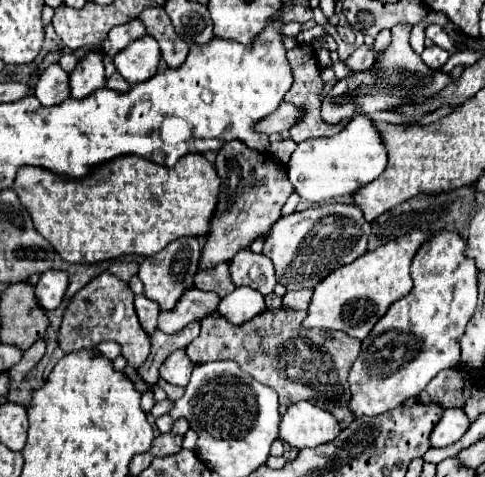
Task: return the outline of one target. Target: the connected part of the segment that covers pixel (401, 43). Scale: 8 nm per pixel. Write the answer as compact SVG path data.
M397 24L391 28L393 42L383 52L383 58L375 62L375 74L373 72L355 72L351 78L339 80L327 96L323 96L321 106L321 118L325 124L339 124L351 116L357 114L371 114L393 108L393 104L405 104L405 100L425 100L427 96L427 82L431 82L431 96L441 92L445 84L449 84L451 76L443 74L441 70L433 72L425 66L425 62L411 50L409 46L409 24Z

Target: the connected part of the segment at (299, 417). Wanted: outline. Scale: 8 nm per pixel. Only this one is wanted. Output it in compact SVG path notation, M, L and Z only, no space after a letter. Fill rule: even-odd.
M297 402L289 406L281 418L279 438L291 448L315 448L331 442L341 432L337 418L311 402Z

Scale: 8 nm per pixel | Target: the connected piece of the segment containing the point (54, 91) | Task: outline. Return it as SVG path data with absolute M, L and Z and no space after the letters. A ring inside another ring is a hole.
M53 64L49 66L37 86L35 86L35 96L37 100L41 102L41 106L55 106L55 104L61 104L69 98L71 90L69 90L69 74L59 66L59 64Z

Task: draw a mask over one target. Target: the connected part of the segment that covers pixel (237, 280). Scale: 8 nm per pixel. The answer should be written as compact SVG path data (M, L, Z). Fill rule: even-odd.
M241 250L231 258L229 274L237 288L249 286L261 292L263 296L273 292L277 284L273 264L269 264L269 258L265 254L253 254L251 250Z

